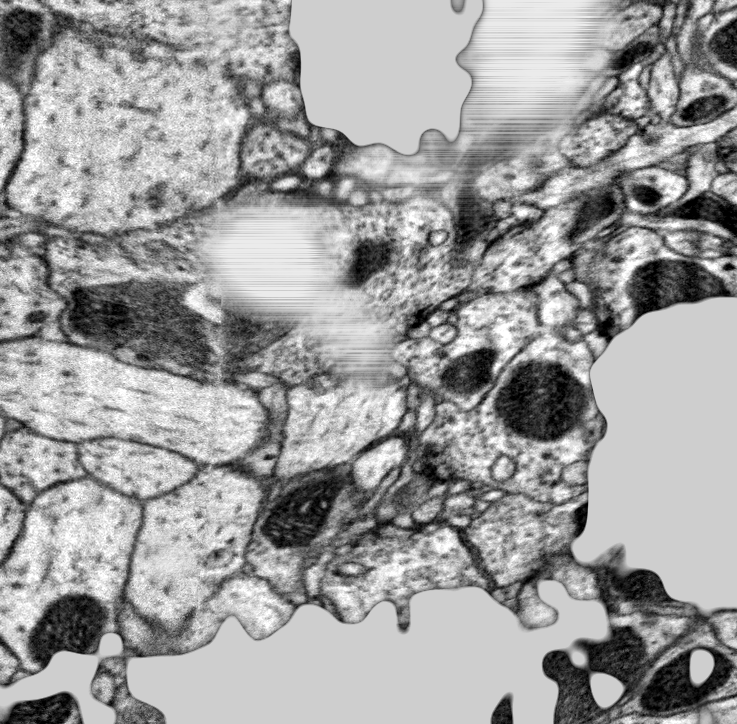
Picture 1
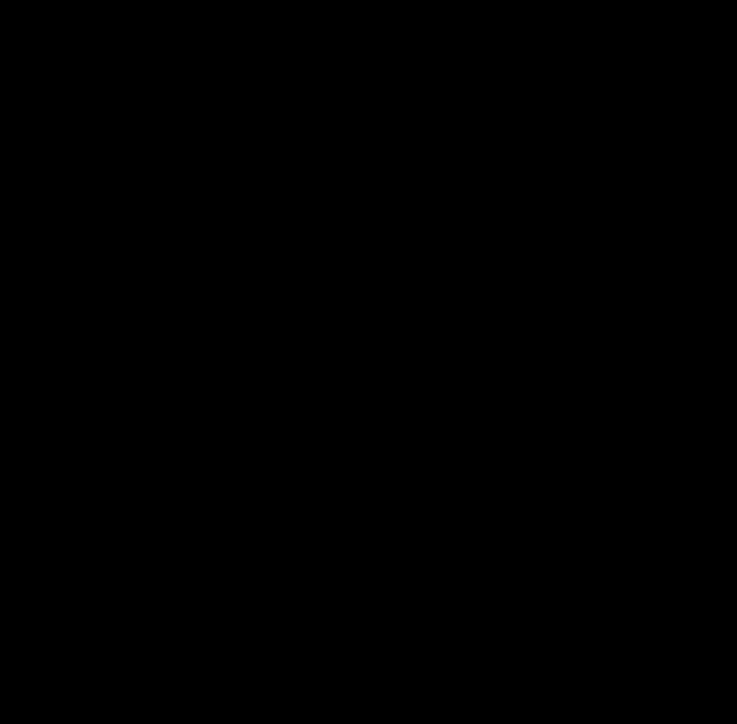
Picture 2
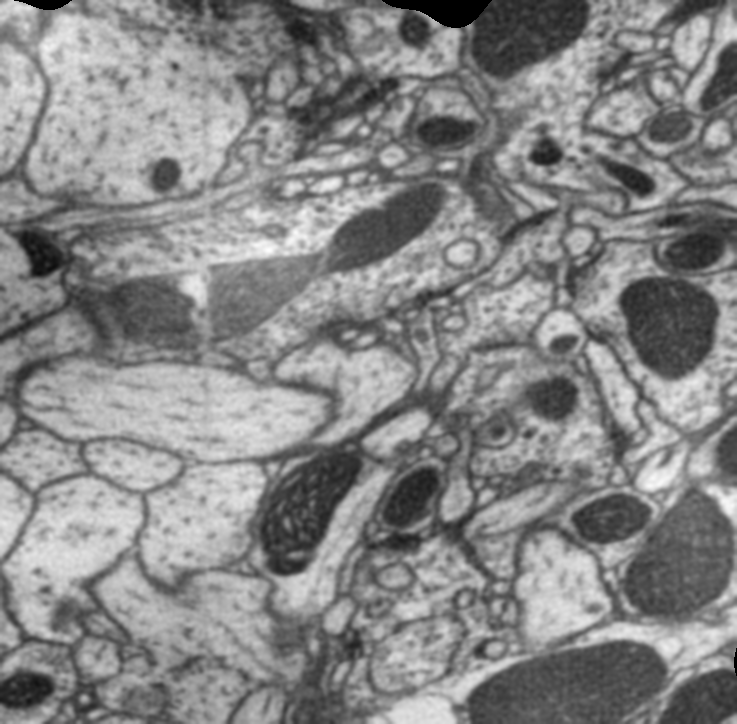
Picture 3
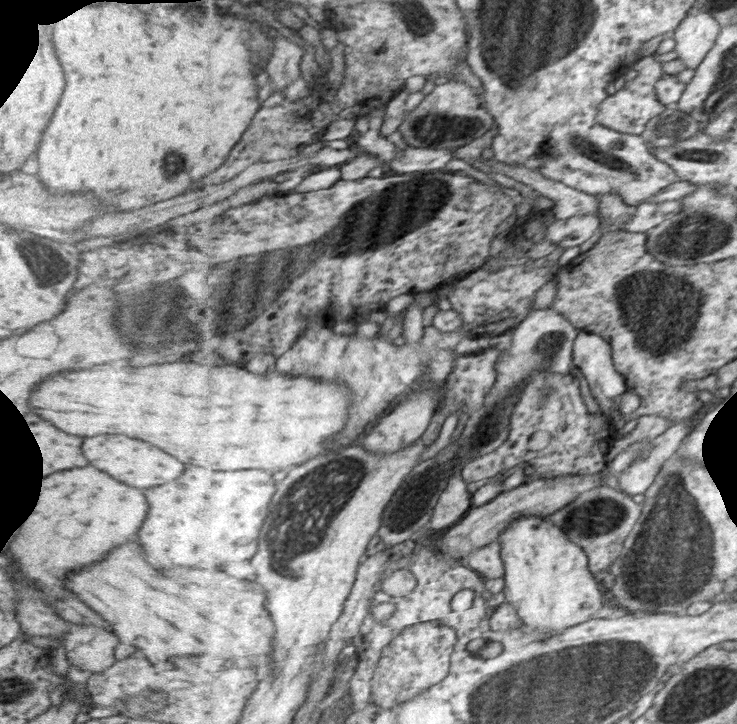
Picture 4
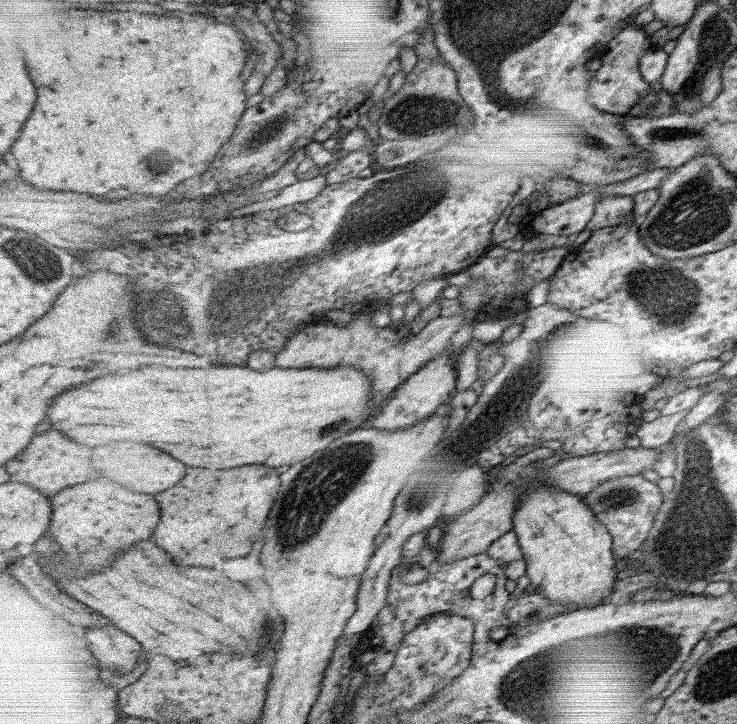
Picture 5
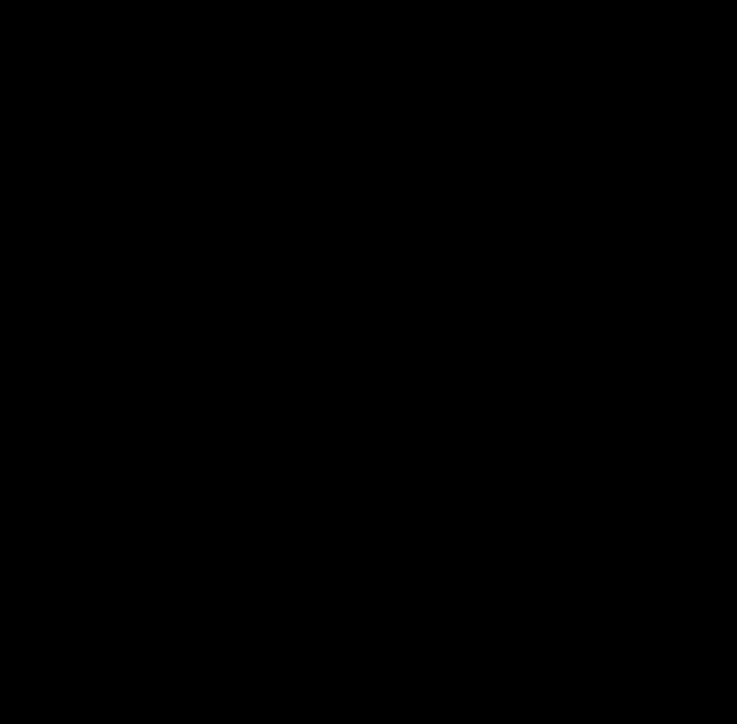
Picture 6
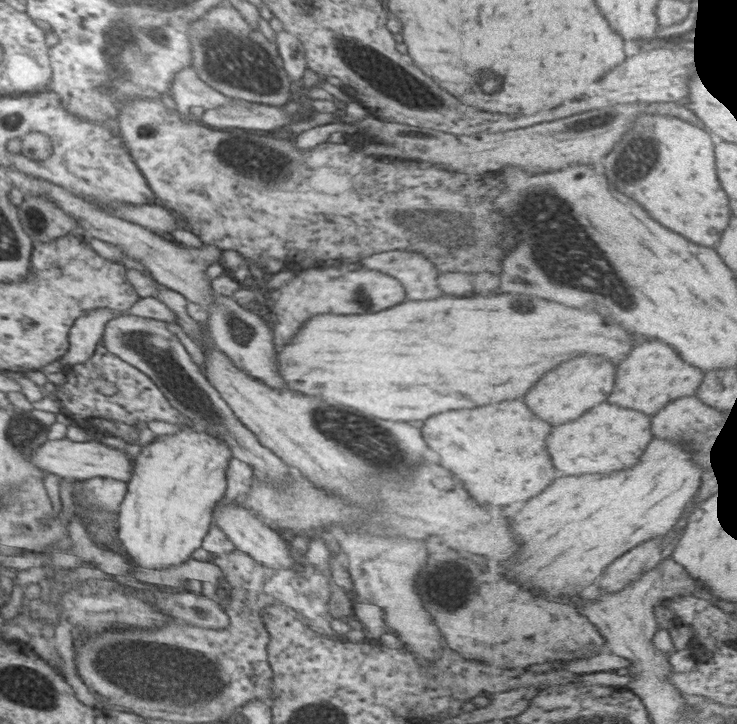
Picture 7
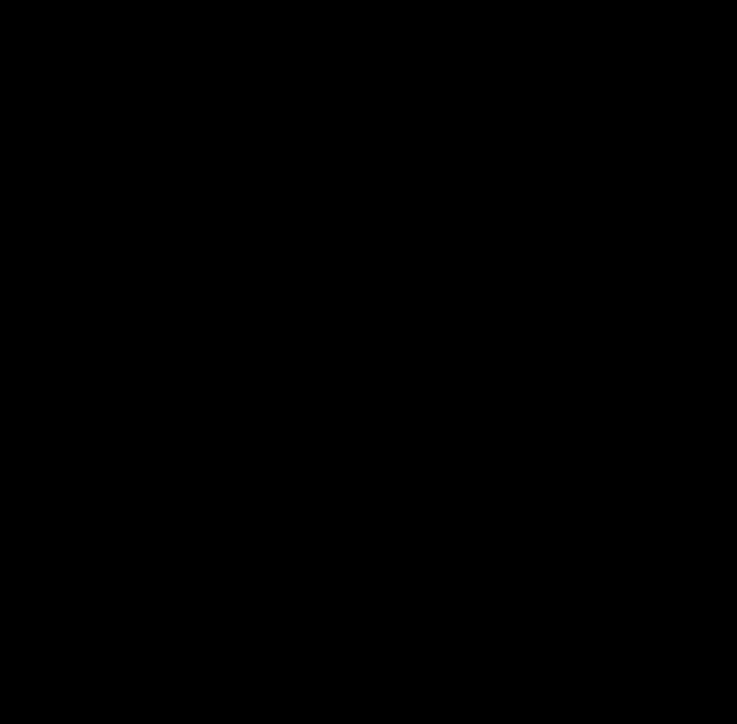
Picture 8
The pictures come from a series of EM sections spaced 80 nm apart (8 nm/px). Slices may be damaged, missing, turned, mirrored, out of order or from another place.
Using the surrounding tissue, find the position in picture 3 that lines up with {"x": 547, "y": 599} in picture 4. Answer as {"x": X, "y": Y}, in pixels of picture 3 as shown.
{"x": 555, "y": 600}

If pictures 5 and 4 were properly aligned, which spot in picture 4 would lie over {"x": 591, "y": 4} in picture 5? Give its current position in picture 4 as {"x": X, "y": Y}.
{"x": 617, "y": 26}

